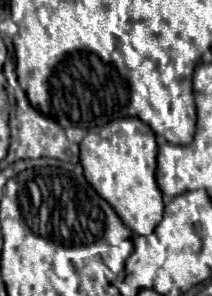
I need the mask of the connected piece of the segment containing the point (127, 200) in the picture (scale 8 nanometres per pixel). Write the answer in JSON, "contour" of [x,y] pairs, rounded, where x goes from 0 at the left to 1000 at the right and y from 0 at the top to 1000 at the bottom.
{"contour":[[[566,399],[566,405],[528,405],[500,426],[472,432],[434,432],[396,473],[377,480],[377,554],[396,568],[396,595],[406,608],[434,622],[434,635],[557,716],[566,743],[642,791],[660,797],[698,797],[726,784],[726,770],[745,764],[745,750],[764,743],[764,649],[736,628],[736,459],[708,439],[698,419],[679,419],[651,399]]]}

